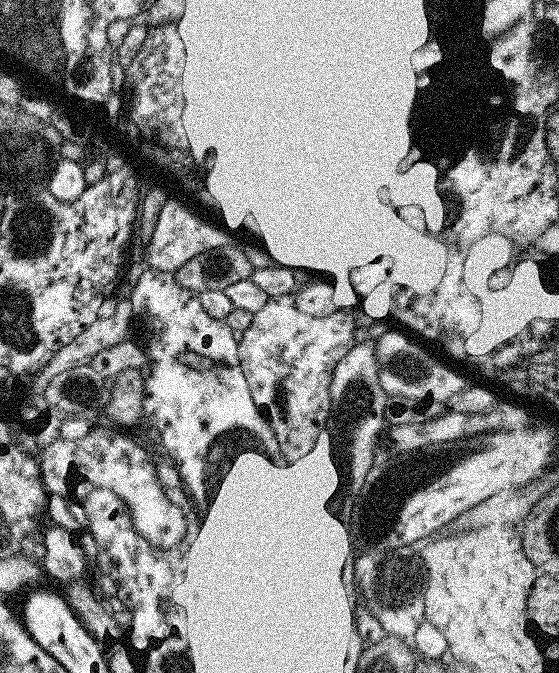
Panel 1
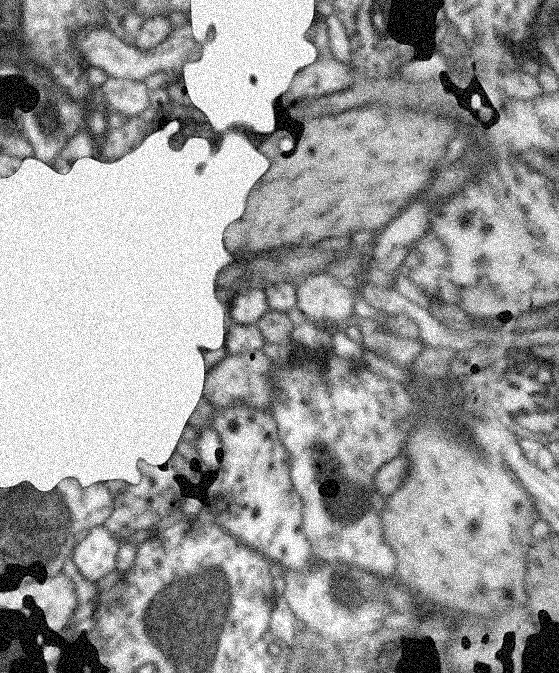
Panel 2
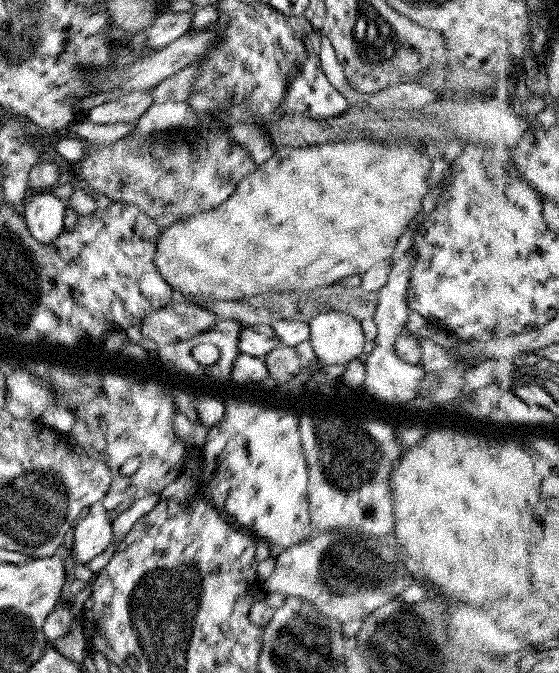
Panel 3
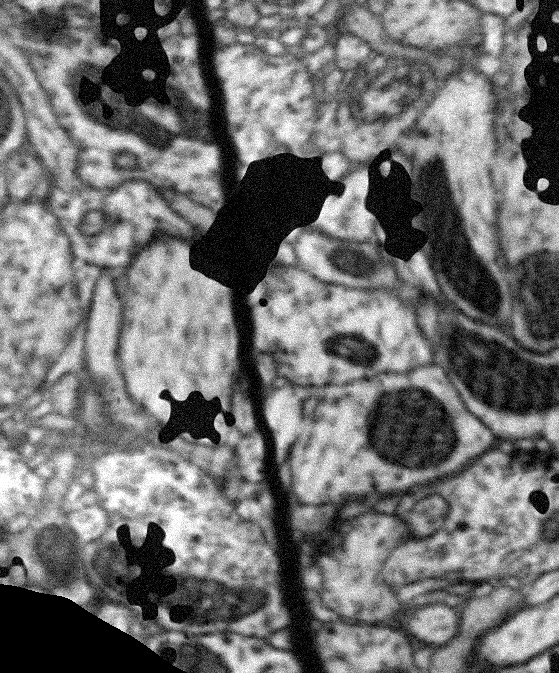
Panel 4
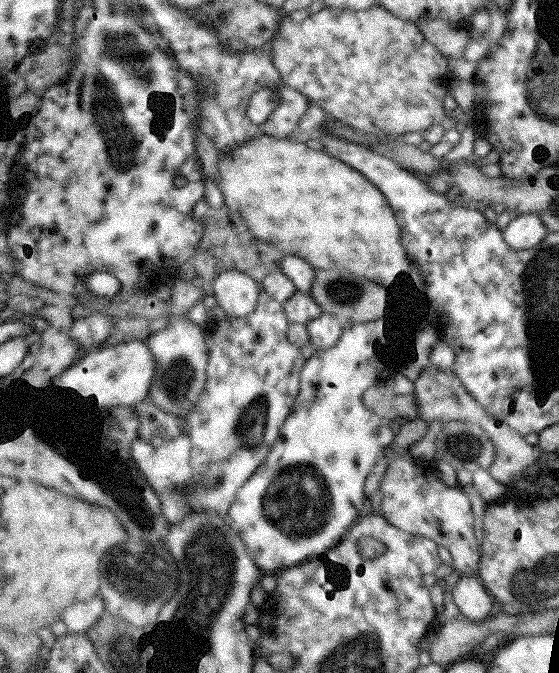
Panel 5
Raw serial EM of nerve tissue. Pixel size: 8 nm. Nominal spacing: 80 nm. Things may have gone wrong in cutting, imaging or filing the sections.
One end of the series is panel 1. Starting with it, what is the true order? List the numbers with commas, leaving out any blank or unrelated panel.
1, 4, 5, 3, 2

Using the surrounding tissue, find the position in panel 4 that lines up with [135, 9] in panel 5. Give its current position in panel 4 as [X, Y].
[49, 82]

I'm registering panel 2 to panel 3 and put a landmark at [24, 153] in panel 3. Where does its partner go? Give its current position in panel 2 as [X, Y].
[50, 132]

